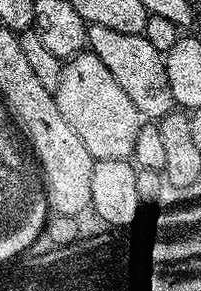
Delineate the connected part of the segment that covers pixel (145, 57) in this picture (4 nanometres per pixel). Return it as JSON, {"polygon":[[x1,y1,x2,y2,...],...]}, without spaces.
{"polygon":[[97,24,88,25,87,51,93,52,96,57,110,70,118,86,122,86,123,92,130,97,130,102,139,110,141,117,159,118,177,107,174,98,170,94,170,78,166,78,166,66,164,65,164,53,154,50,151,42,146,42,143,34,122,34,118,30,109,30,106,26]]}

